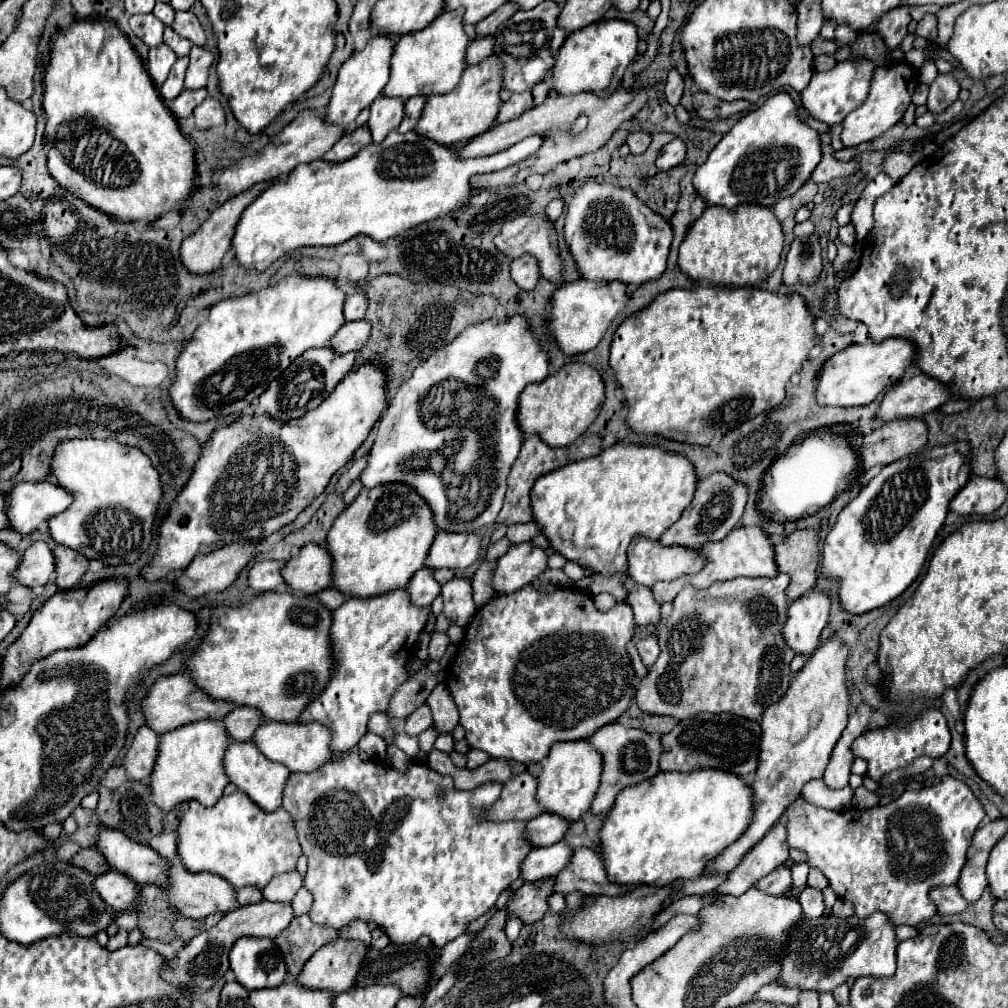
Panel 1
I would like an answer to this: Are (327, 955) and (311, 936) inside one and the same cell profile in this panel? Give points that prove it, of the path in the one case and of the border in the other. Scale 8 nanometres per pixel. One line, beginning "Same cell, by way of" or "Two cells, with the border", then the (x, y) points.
Two cells, with the border (296, 980), (299, 973), (303, 970), (305, 963), (323, 945), (328, 945), (338, 938)

